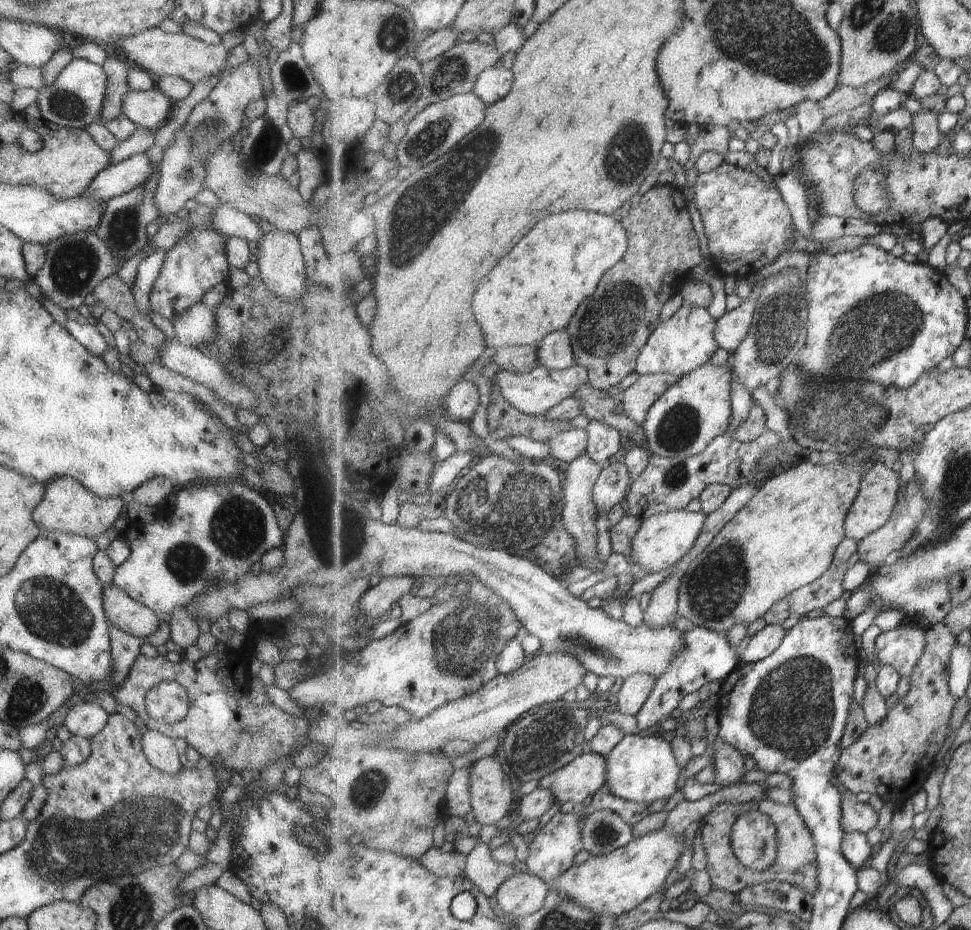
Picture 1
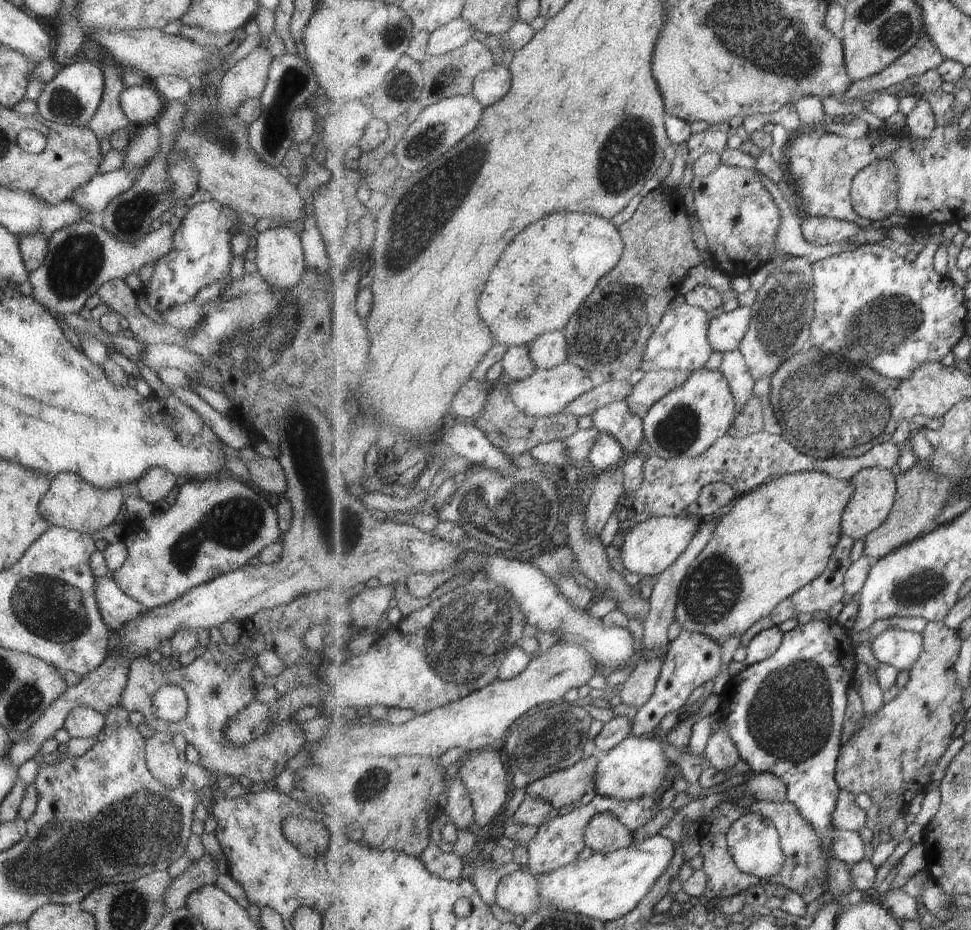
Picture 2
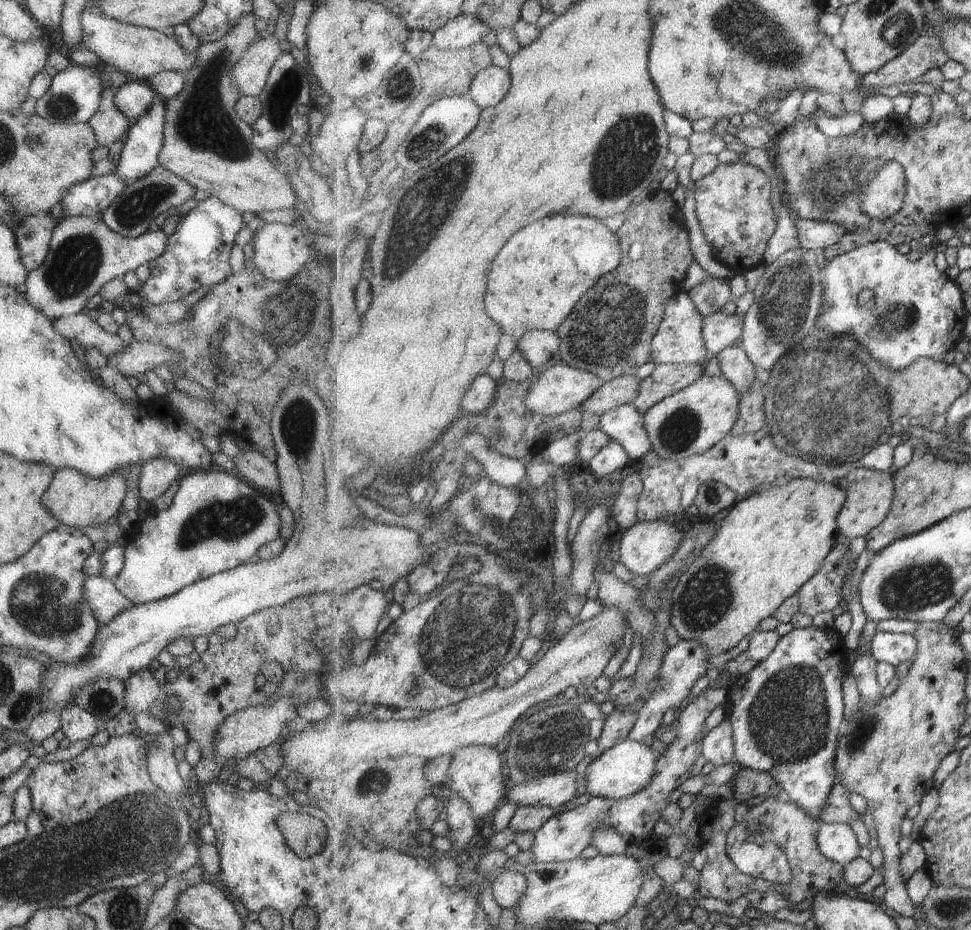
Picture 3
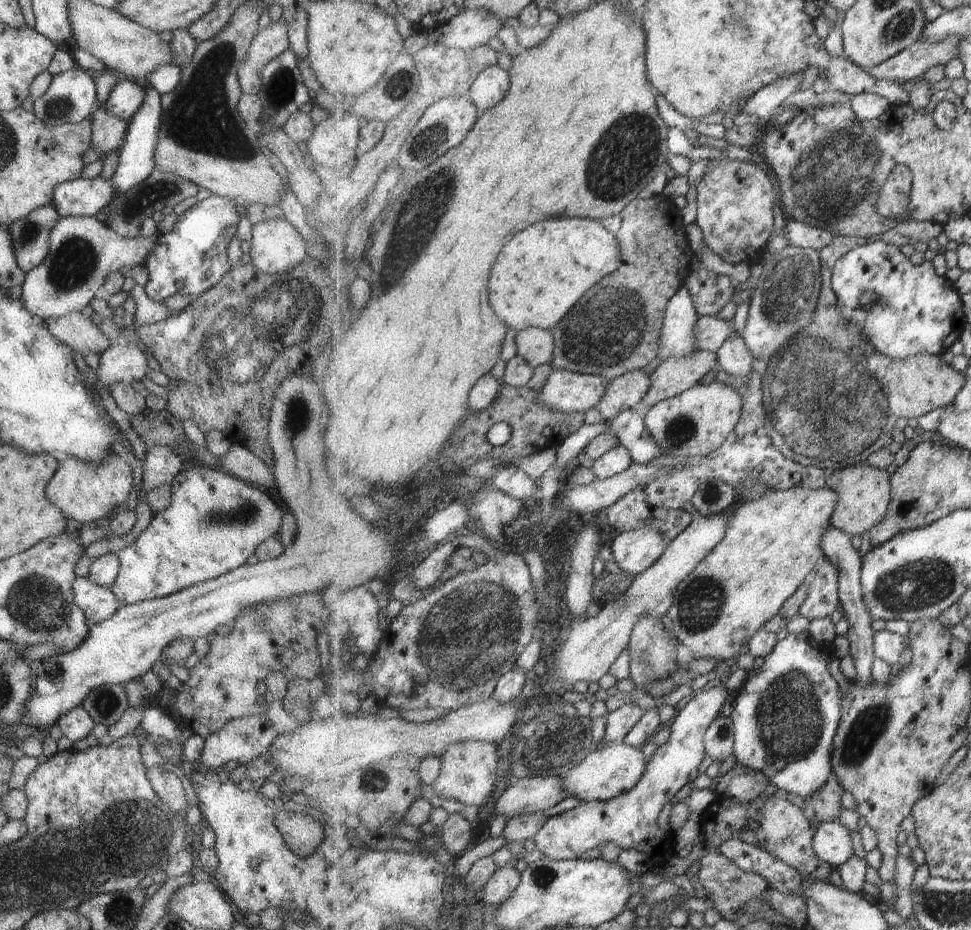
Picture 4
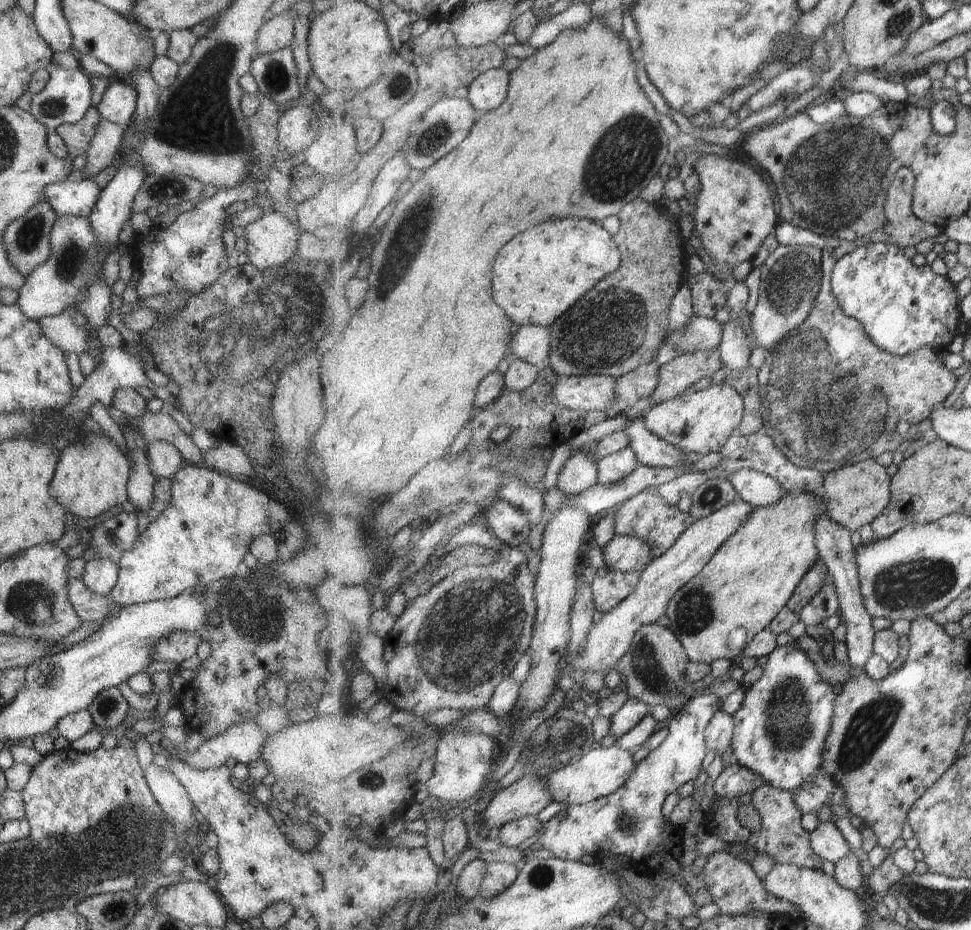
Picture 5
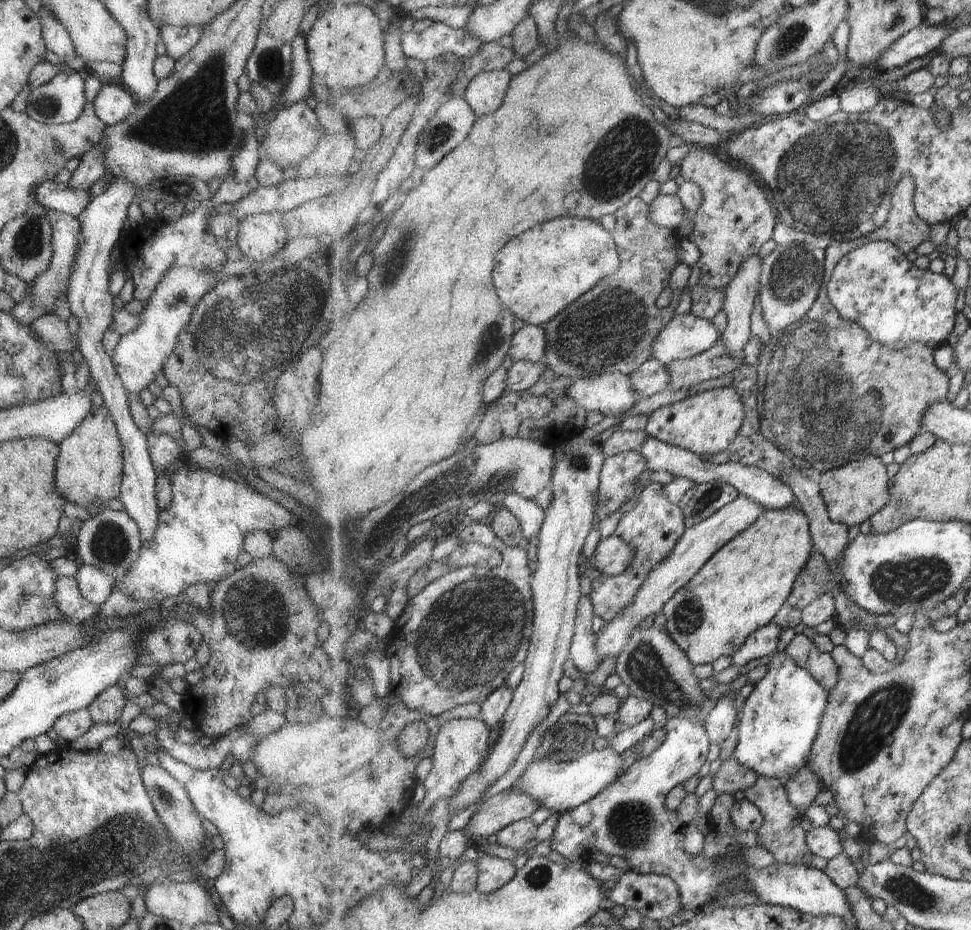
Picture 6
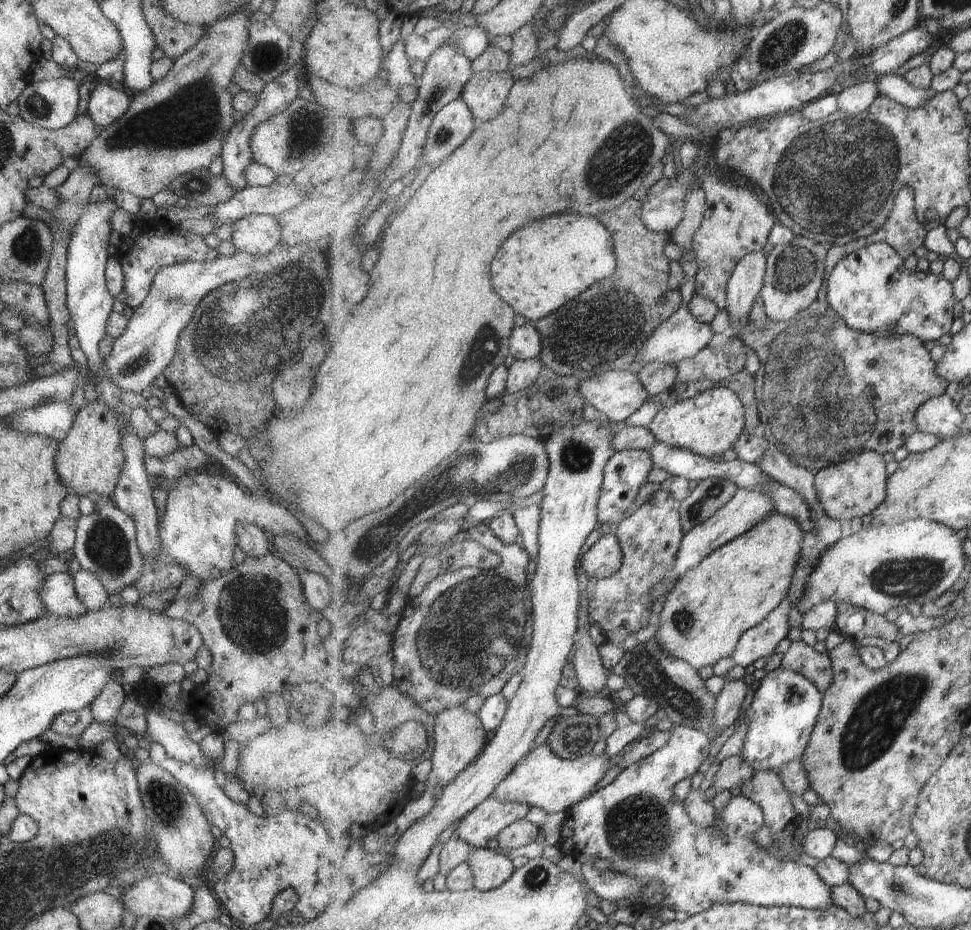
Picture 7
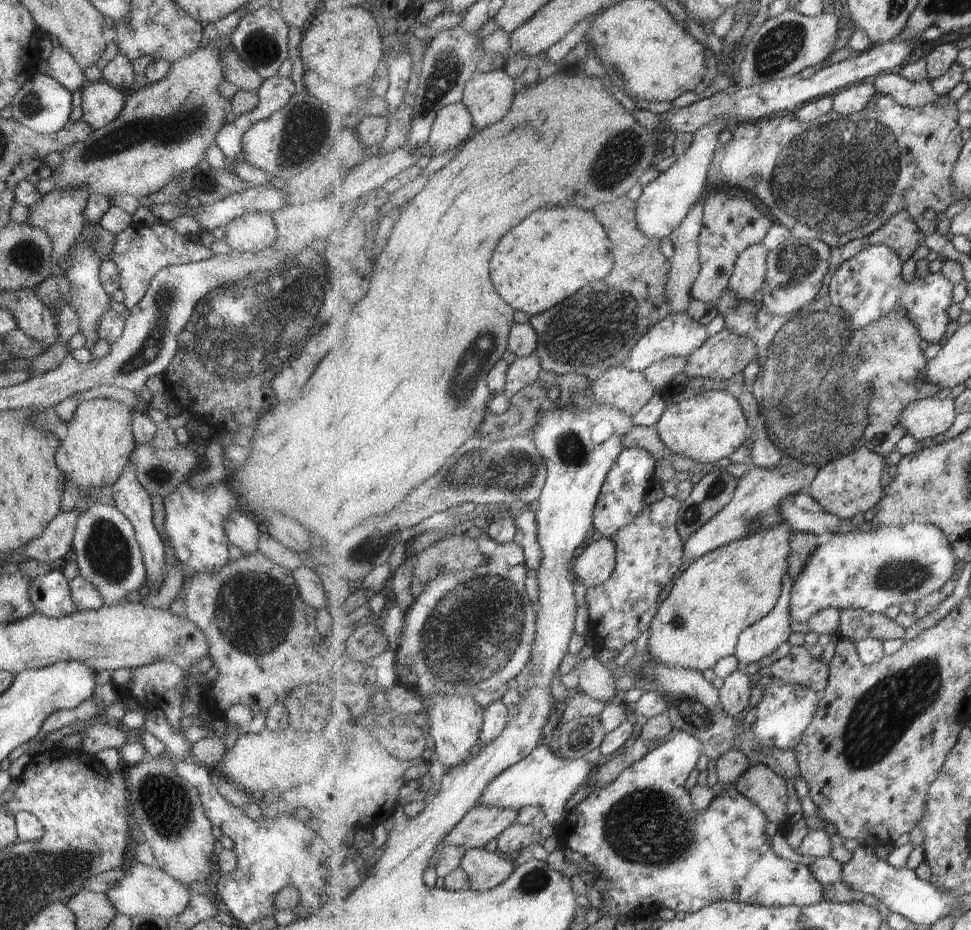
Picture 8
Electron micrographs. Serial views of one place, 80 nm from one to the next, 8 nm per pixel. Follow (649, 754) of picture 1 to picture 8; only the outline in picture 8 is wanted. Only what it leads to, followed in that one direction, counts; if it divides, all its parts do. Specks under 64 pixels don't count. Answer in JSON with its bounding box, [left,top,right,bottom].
[478,744,598,824]

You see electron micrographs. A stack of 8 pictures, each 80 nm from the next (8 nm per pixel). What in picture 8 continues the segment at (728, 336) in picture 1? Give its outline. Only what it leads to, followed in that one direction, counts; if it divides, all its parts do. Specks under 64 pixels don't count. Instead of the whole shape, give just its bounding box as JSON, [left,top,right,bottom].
[621,311,710,371]

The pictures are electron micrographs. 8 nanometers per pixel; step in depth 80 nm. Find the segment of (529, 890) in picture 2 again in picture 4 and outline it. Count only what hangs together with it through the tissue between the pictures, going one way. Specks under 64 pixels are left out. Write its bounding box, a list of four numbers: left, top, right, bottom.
[481,867,522,906]

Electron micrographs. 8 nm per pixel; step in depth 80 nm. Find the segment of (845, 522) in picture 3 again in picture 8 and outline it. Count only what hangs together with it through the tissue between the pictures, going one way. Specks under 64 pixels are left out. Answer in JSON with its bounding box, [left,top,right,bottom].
[808,447,886,521]

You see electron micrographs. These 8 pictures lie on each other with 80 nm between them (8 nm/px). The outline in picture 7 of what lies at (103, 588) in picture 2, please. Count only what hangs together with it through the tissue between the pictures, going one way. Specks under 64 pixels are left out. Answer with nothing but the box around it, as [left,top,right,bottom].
[39,573,87,619]

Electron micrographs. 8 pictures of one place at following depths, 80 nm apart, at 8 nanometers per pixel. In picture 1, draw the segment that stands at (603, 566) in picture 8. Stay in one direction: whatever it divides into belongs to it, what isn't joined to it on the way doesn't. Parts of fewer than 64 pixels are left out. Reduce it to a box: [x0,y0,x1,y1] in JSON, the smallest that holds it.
[627,510,707,573]

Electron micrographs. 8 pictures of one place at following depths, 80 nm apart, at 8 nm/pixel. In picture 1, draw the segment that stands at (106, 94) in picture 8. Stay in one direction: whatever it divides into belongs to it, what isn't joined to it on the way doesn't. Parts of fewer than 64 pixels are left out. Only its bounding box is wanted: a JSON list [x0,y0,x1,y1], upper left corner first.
[122,86,173,132]

